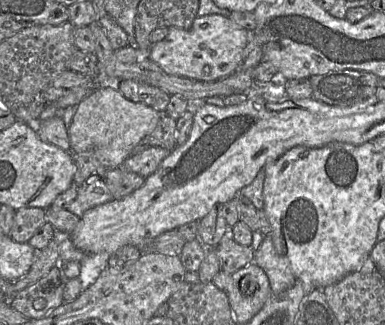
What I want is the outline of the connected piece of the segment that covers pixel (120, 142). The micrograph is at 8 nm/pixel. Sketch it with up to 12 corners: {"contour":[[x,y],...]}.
{"contour":[[116,86],[92,90],[71,149],[120,167],[163,115]]}

